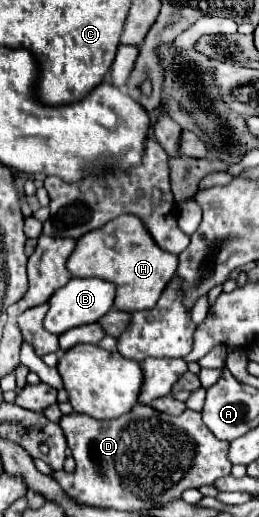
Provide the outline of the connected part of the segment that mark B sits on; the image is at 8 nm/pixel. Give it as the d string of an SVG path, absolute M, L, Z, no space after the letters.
M74 277L72 281L68 281L64 287L60 287L50 297L50 301L48 301L50 309L48 309L46 317L44 317L44 329L54 333L54 335L62 335L72 327L96 323L112 307L114 293L116 293L114 283L108 283L104 279L76 279Z

